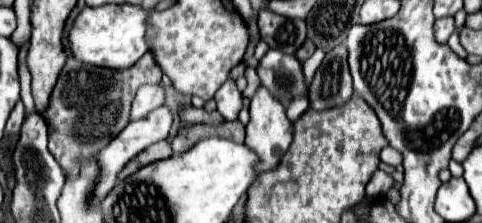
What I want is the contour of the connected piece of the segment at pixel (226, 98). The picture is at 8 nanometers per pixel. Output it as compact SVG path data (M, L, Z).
M229 81L215 93L215 101L217 101L217 111L227 121L235 121L241 107L243 107L243 99L241 99L241 93L239 93L237 85L235 83L229 85Z

